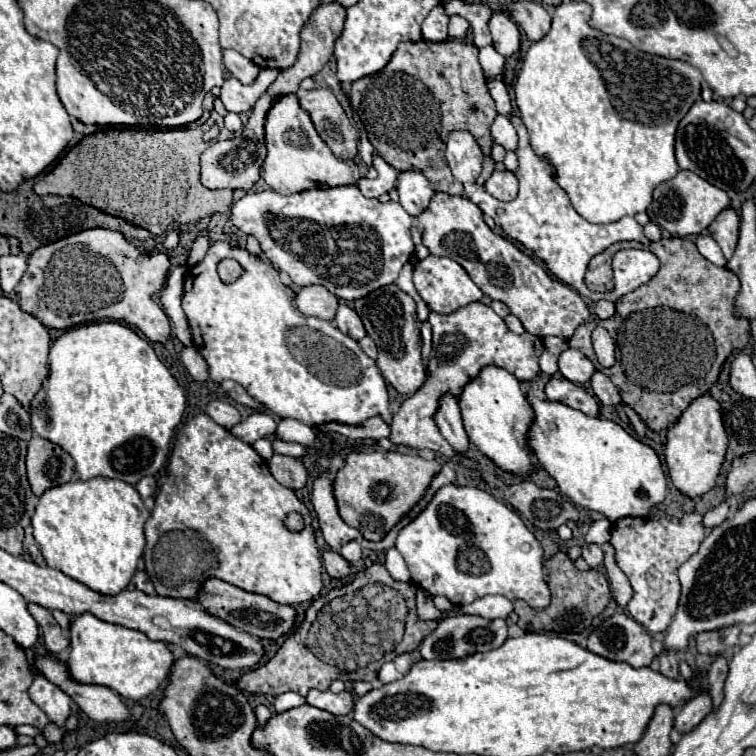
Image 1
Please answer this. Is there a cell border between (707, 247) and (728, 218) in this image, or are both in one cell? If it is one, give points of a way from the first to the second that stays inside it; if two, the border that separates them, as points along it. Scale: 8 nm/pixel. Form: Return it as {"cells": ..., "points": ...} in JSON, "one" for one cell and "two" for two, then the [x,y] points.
{"cells":"two","points":[[705,233],[708,233],[710,236],[712,236],[712,238],[718,243],[718,246],[722,249],[722,252],[724,253],[724,256],[727,259]]}

